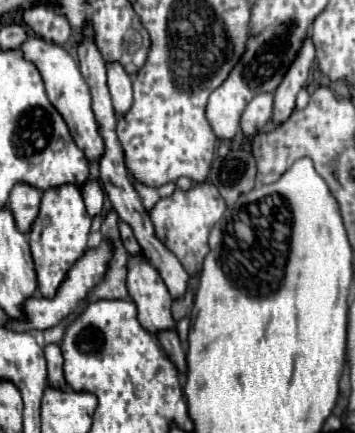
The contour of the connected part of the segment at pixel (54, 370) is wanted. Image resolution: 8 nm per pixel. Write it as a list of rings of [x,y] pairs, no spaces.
[[[56,343],[46,345],[44,355],[46,355],[46,363],[48,363],[48,385],[68,391],[70,387],[64,379],[64,355],[62,355],[60,345],[56,345]]]

